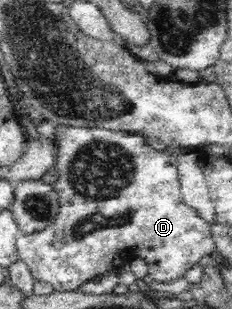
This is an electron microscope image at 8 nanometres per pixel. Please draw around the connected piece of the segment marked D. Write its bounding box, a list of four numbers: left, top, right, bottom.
[16,125,216,291]

